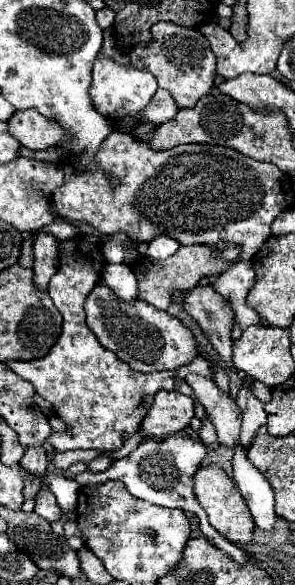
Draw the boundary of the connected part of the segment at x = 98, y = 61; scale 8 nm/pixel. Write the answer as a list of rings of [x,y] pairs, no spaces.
[[[99,53],[93,63],[93,83],[89,87],[91,105],[101,113],[113,127],[125,119],[135,119],[151,101],[157,91],[157,79],[147,69],[135,69],[133,65],[121,65],[115,59]]]

